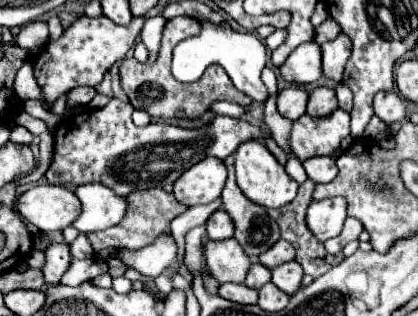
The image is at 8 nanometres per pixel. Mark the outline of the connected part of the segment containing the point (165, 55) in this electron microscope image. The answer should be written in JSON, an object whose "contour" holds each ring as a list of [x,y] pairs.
{"contour":[[[178,16],[166,22],[164,28],[164,36],[162,36],[162,46],[158,52],[156,62],[150,64],[142,64],[136,58],[126,58],[120,64],[120,80],[122,80],[122,90],[126,92],[130,104],[136,110],[144,110],[148,112],[152,118],[200,118],[202,112],[208,110],[208,106],[214,100],[228,100],[228,102],[236,102],[236,104],[250,104],[252,100],[248,100],[246,94],[242,94],[240,90],[236,90],[236,86],[232,84],[232,80],[228,78],[228,74],[224,72],[222,66],[214,64],[208,66],[206,72],[202,74],[200,80],[192,82],[192,84],[182,84],[178,80],[174,80],[174,76],[170,74],[170,60],[172,60],[172,50],[174,46],[188,38],[198,34],[200,24],[196,18],[190,16]]]}

